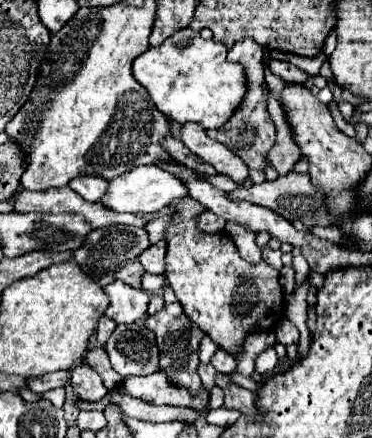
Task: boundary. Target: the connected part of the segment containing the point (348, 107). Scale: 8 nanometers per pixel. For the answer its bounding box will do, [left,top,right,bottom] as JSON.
[328,80,355,121]

